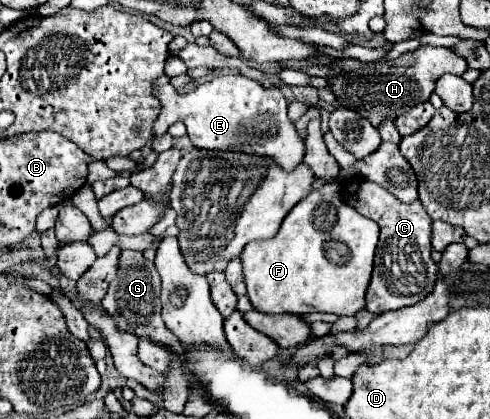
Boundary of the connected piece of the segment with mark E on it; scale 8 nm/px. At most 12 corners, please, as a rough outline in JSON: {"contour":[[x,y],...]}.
{"contour":[[163,75],[153,135],[183,121],[199,149],[305,157],[279,87],[215,77],[179,95]]}

